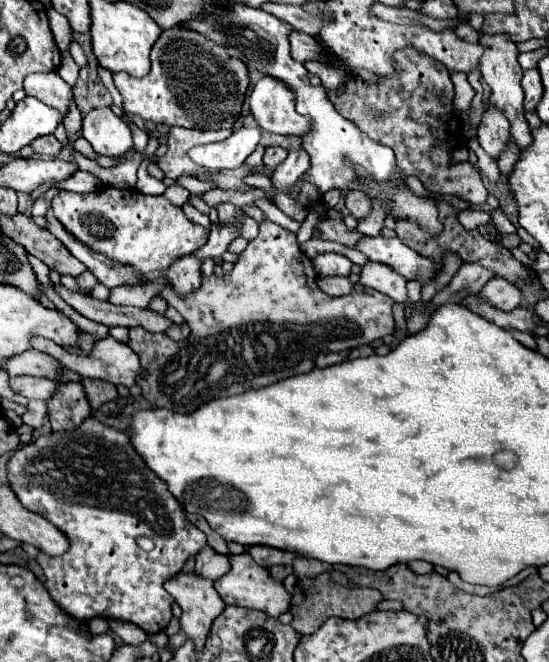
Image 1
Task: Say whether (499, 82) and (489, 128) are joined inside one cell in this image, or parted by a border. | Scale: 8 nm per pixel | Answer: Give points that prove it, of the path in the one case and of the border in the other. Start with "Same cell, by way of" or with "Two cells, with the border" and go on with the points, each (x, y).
Two cells, with the border (489, 103), (491, 105), (497, 106), (498, 108), (501, 108), (505, 112), (505, 115), (508, 117), (509, 123), (511, 124), (511, 137)

